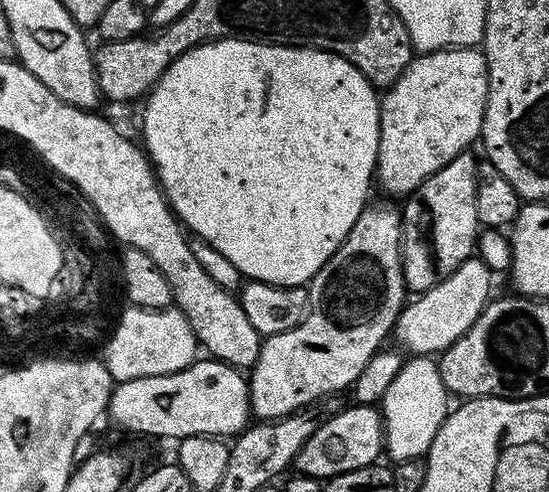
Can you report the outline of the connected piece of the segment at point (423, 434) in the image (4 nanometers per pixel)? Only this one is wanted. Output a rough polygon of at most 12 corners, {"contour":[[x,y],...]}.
{"contour":[[437,360],[403,362],[380,402],[393,462],[425,456],[450,412]]}

